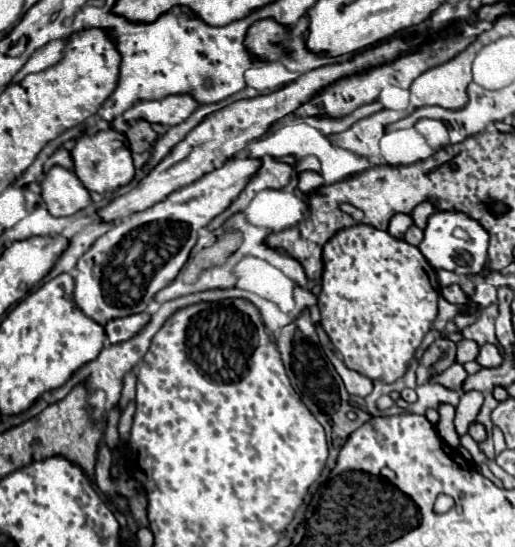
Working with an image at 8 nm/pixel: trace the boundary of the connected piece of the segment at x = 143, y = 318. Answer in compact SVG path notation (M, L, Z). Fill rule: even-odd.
M145 312L135 314L135 316L117 318L117 320L109 320L109 322L105 324L107 340L109 340L111 344L129 340L131 336L135 336L135 332L139 332L139 328L143 328L143 324L147 324L147 320L149 320L149 314L145 314Z

